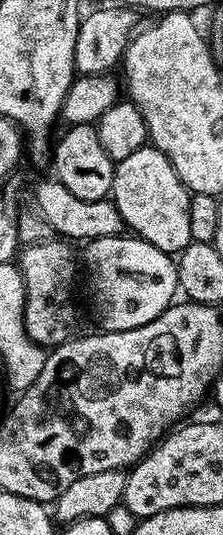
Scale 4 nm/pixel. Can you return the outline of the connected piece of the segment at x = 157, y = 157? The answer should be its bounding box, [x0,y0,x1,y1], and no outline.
[111,146,191,254]

